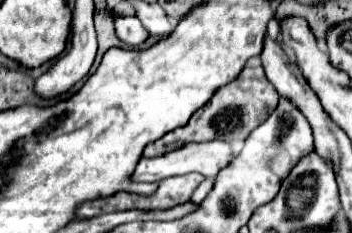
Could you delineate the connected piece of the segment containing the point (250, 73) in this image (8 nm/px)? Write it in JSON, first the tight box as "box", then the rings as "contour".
{"box":[143,55,279,157],"contour":[[[260,55],[252,57],[241,71],[241,75],[233,83],[221,87],[211,97],[209,105],[203,105],[201,109],[197,109],[197,113],[193,113],[193,117],[189,119],[189,123],[185,127],[169,131],[155,143],[149,143],[143,153],[145,153],[145,157],[159,157],[161,153],[169,153],[169,149],[179,149],[181,145],[193,143],[193,141],[195,143],[197,141],[213,141],[213,139],[221,139],[221,141],[229,141],[229,143],[245,141],[249,137],[249,133],[253,129],[257,129],[273,113],[273,109],[277,107],[277,101],[279,101],[279,93],[269,83],[262,67]]]}

